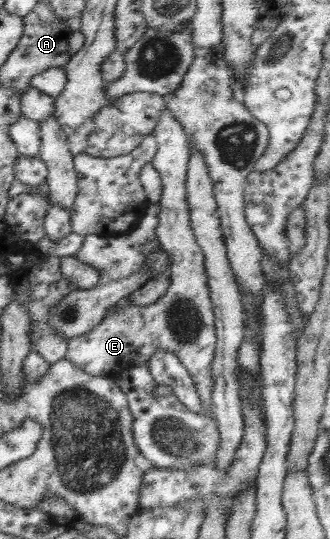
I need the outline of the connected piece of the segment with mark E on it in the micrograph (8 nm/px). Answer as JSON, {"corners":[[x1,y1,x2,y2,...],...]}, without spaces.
{"corners":[[167,105,159,114,152,136,158,148,150,165,159,173,162,181,156,233,162,250,170,257,171,270,167,271,170,276,169,287,152,305,119,303,120,308,113,306,91,331,68,339,68,352,64,359,72,361,75,367,88,375,111,378,135,365,143,365,156,351,172,351,182,361,196,385,196,392,204,403,204,411,201,413,214,418,210,403,214,388,212,361,217,336,204,255,191,230,186,200,189,140,183,126,173,118]]}

